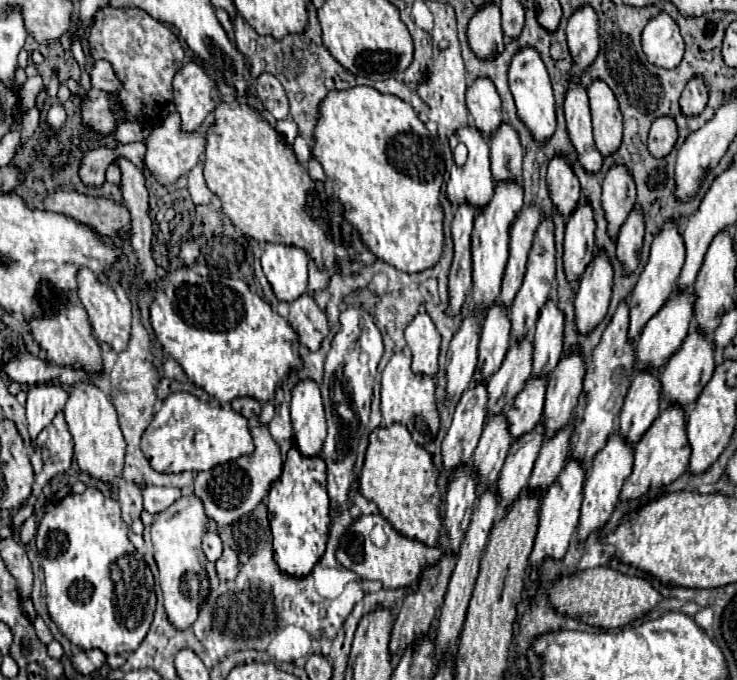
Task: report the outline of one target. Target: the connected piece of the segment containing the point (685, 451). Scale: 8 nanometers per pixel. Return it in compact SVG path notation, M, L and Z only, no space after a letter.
M669 404L663 408L659 418L655 418L655 422L643 434L643 438L635 444L635 464L631 476L623 484L621 500L633 500L653 488L671 484L687 470L689 456L691 456L691 446L685 432L685 410L679 404Z

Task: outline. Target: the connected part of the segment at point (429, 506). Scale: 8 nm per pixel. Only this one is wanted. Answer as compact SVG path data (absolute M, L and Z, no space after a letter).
M403 424L381 426L371 432L359 492L379 506L379 512L397 532L427 546L439 546L439 536L443 534L443 514L439 510L443 490L437 478L439 472L431 454L413 440Z

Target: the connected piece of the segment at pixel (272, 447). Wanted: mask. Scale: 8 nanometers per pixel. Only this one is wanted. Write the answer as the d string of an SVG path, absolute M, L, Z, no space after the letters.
M253 426L251 436L255 442L255 452L251 456L241 456L209 472L199 472L193 482L193 494L203 502L207 518L213 520L217 526L227 526L241 520L243 516L249 516L269 494L271 484L277 482L281 476L283 460L279 454L279 446L273 442L267 426Z

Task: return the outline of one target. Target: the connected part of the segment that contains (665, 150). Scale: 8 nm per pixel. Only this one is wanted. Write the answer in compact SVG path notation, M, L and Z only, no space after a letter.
M659 116L653 124L651 124L651 130L649 130L649 142L647 142L647 148L653 156L657 158L663 158L671 152L671 148L675 146L677 142L677 124L675 124L675 118L673 116Z

